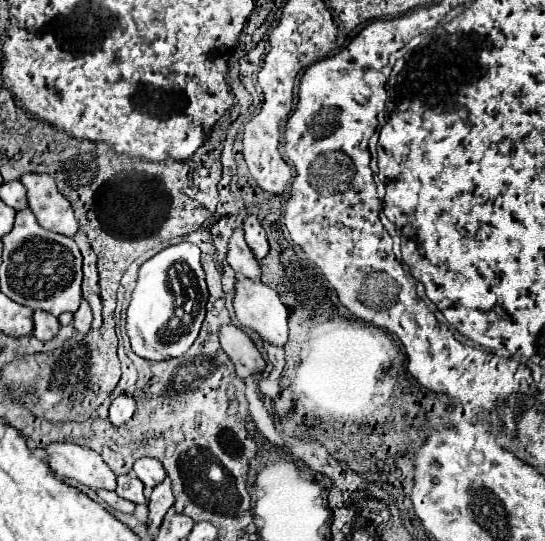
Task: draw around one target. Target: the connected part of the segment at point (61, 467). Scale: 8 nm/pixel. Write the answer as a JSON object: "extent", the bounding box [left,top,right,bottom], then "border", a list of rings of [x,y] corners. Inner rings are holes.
{"extent":[46,444,116,490],"border":[[[50,444],[46,450],[48,464],[56,474],[72,478],[92,490],[116,490],[114,472],[92,450],[76,444]]]}

